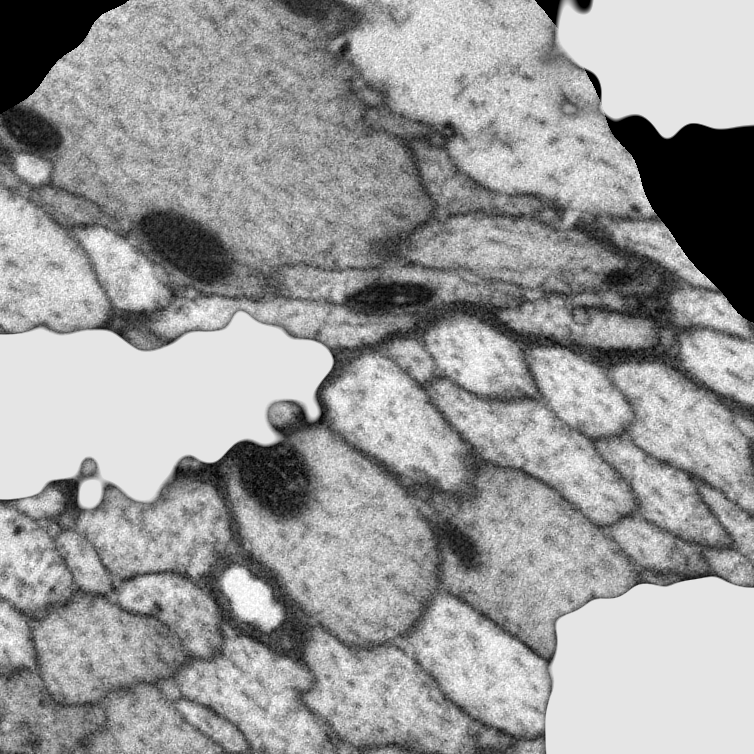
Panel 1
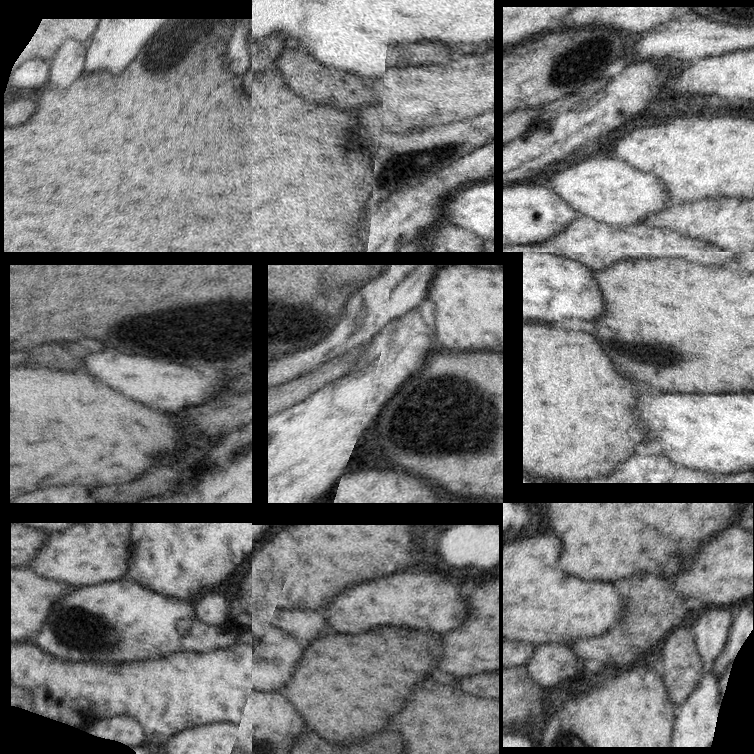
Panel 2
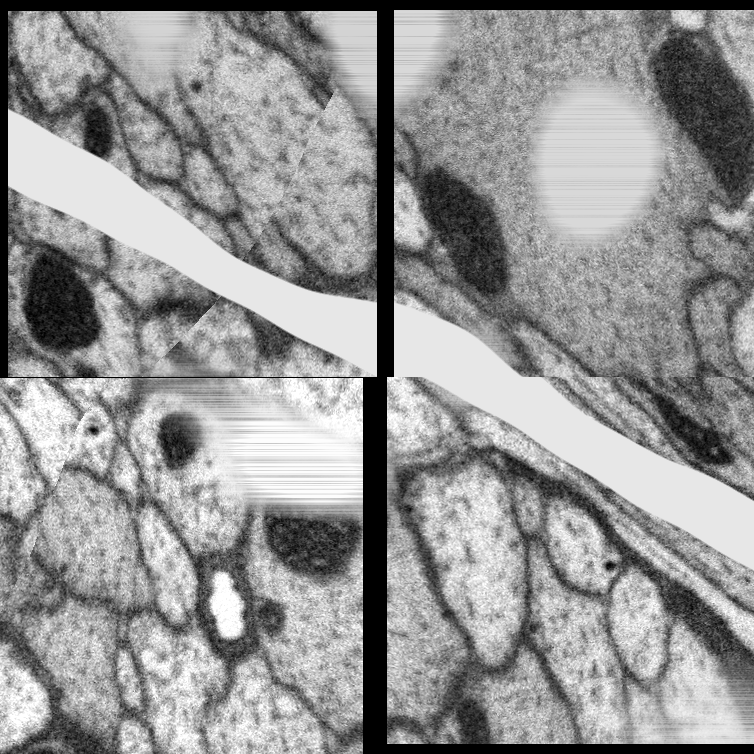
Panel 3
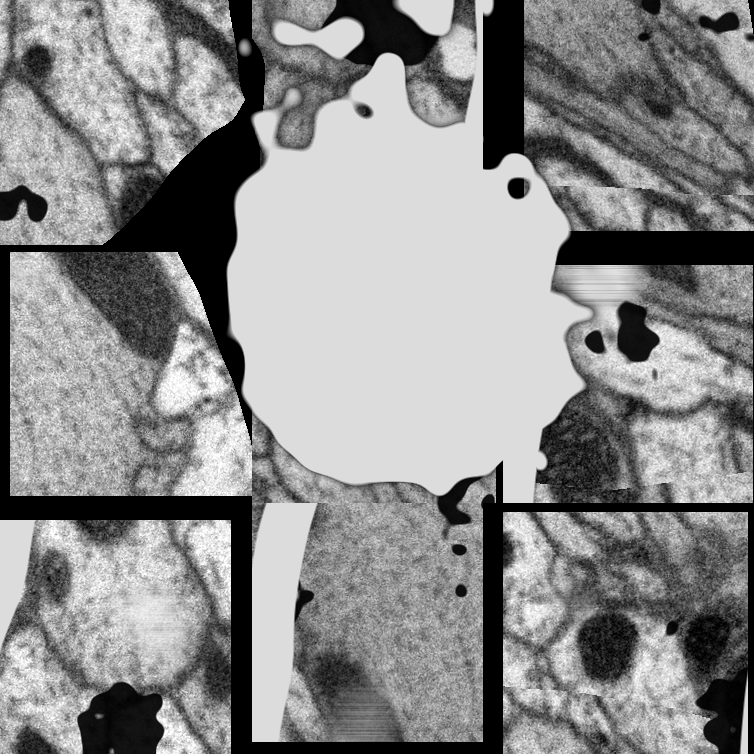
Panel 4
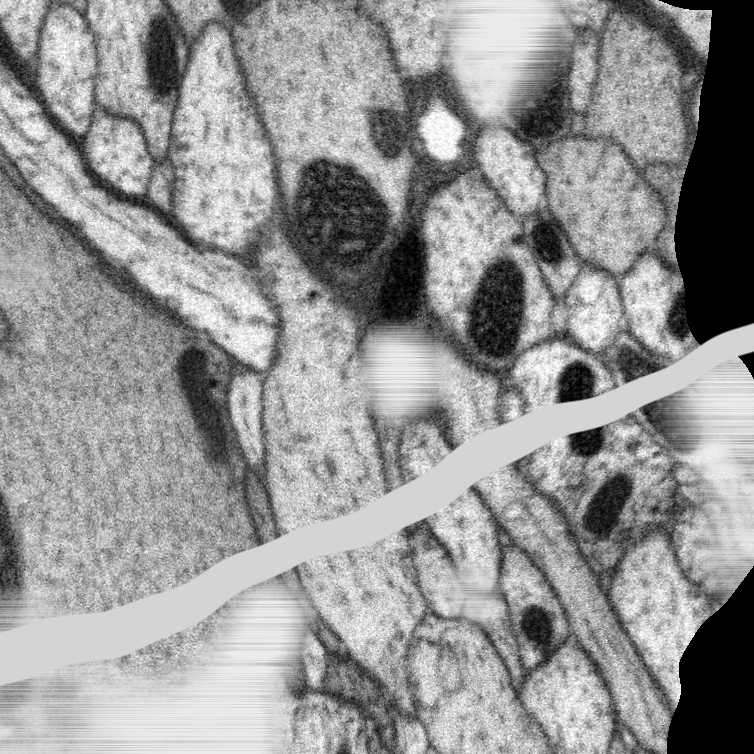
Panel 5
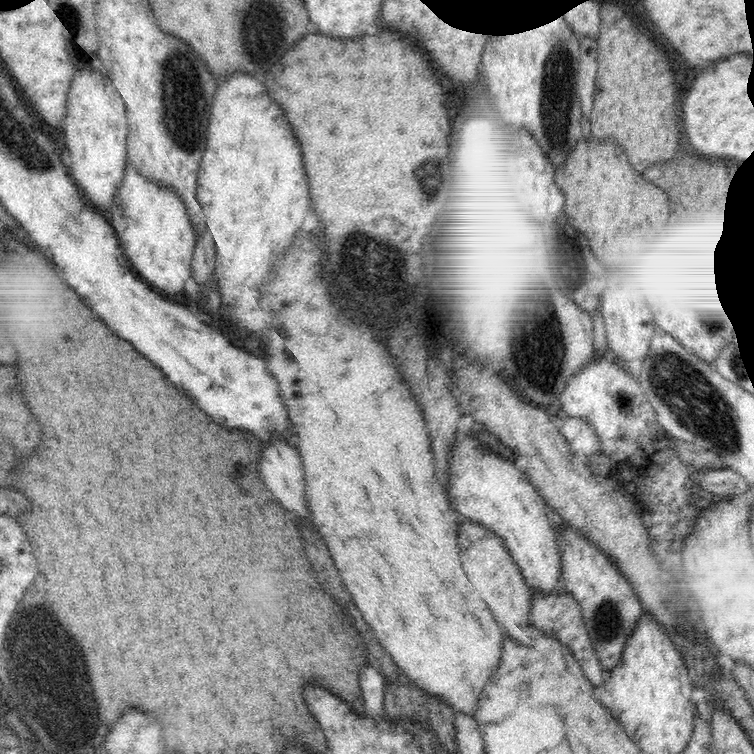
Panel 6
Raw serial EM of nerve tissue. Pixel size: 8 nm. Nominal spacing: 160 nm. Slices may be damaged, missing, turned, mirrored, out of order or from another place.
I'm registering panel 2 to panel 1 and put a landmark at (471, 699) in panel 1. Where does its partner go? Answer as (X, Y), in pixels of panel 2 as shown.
(691, 456)

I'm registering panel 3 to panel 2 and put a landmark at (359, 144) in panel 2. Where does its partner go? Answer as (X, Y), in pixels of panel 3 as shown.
(655, 340)

